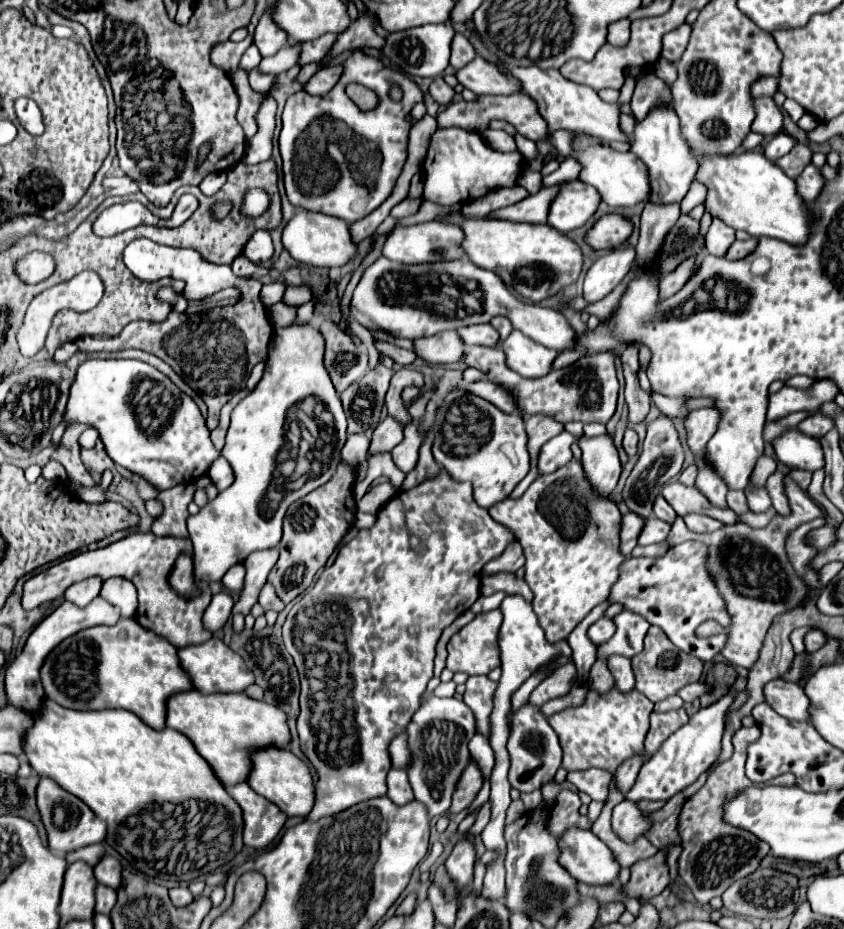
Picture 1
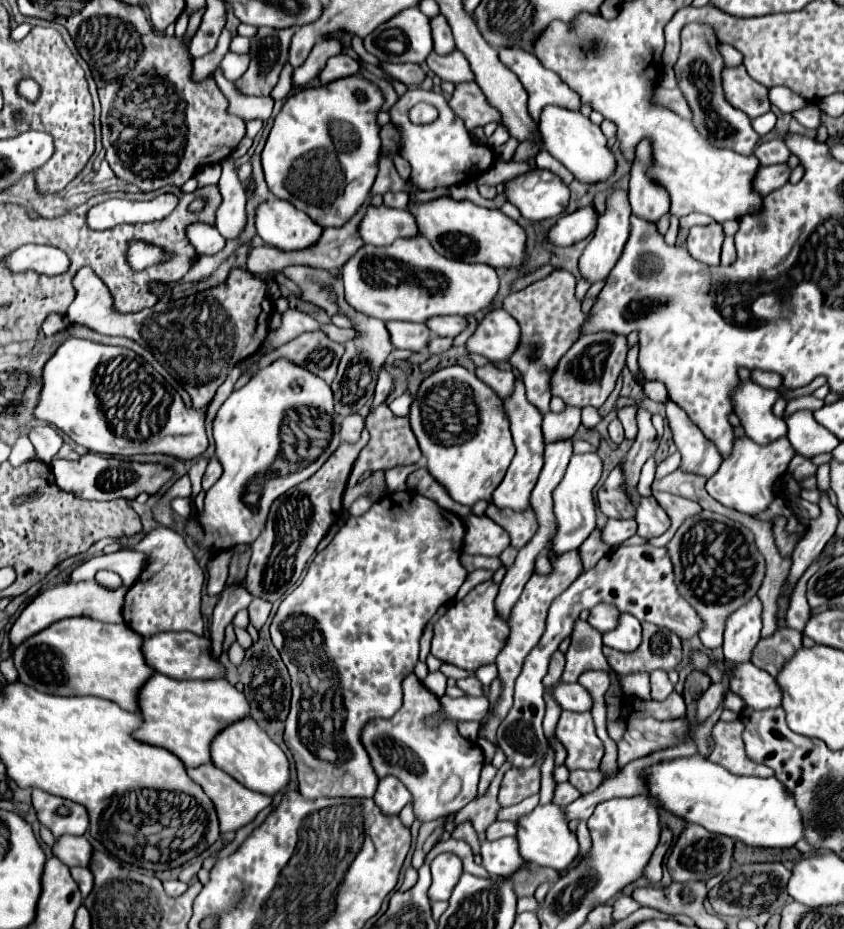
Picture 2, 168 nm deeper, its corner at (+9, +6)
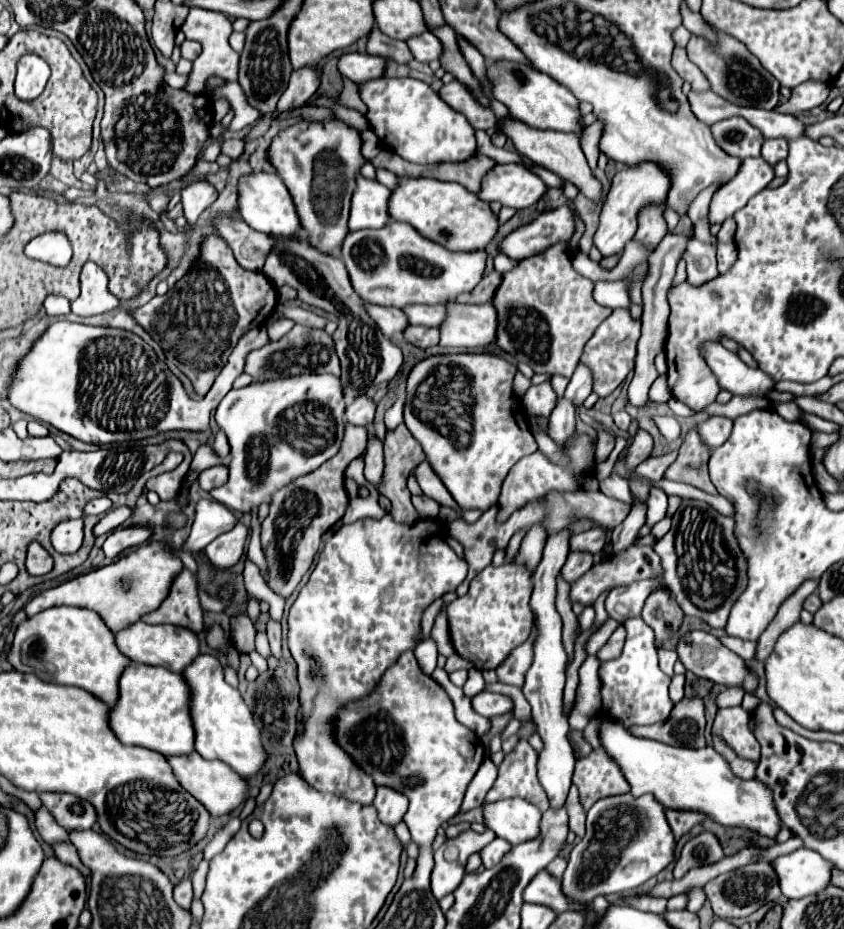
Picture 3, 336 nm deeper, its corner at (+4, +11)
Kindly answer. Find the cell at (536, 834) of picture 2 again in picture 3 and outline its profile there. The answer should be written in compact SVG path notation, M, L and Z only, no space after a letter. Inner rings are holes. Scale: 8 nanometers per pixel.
M518 797L484 805L484 819L486 827L512 845L540 837L540 809Z

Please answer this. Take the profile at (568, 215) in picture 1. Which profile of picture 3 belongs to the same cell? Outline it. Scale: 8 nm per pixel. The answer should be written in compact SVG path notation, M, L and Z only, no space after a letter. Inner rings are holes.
M508 163L496 165L482 183L480 199L484 201L500 201L506 207L526 209L538 203L546 193L548 185L530 171L524 163Z

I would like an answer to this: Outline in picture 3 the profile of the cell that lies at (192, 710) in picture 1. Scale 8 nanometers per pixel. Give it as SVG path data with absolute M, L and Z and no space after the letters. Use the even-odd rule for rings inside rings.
M130 665L120 677L120 699L110 711L112 731L126 745L148 747L168 757L194 753L196 731L192 725L190 701L192 689L182 675L164 667Z

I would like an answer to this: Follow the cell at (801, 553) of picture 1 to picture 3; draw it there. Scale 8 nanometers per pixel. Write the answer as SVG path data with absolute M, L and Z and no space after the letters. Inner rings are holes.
M692 429L684 437L678 459L668 467L664 477L670 481L688 483L688 485L692 485L704 493L716 495L716 489L708 477L708 457L710 457L708 447L702 445L698 433Z

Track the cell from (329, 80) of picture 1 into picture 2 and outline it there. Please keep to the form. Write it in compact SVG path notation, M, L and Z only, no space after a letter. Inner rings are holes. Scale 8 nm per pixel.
M337 54L337 56L329 58L329 62L327 62L327 66L319 78L323 84L327 84L327 82L355 76L355 74L359 74L359 62L347 54Z

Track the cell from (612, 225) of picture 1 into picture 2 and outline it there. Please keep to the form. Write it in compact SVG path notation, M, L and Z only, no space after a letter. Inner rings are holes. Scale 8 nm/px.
M591 206L579 208L571 214L561 216L555 226L547 232L547 240L553 246L573 246L575 242L581 242L589 234L593 234L597 222L597 212Z

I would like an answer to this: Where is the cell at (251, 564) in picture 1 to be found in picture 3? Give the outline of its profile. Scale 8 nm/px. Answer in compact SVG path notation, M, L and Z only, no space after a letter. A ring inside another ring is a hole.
M216 653L198 655L182 675L192 689L196 751L204 759L220 759L228 763L242 777L254 777L260 773L260 769L264 769L264 761L268 761L268 753L264 753L264 743L260 741L260 727L256 725L252 711L246 707L240 691L224 681L222 663L218 661Z

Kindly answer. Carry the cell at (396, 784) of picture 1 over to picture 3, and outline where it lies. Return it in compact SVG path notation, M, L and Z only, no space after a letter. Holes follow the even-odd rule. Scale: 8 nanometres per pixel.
M378 787L378 793L372 803L378 811L378 819L386 825L396 825L402 821L406 809L408 809L408 797L404 793L396 793L396 789Z

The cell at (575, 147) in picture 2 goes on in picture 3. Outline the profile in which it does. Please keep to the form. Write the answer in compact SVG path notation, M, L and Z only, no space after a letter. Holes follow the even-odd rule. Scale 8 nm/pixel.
M496 61L488 67L488 77L492 81L492 91L498 101L502 101L510 115L516 119L528 123L528 125L544 125L546 129L554 131L566 131L576 133L578 139L582 139L582 133L586 125L582 125L582 113L580 113L580 101L558 81L548 77L546 73L540 73L536 69L530 69L520 63L510 61Z

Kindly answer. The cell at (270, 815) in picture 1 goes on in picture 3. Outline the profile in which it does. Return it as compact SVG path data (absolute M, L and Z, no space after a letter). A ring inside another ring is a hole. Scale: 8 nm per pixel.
M190 753L190 755L180 755L180 757L168 757L180 785L188 789L208 811L212 817L222 817L232 813L236 807L240 807L246 799L256 797L259 794L259 787L248 785L244 777L240 777L230 765L224 765L222 761L210 761L200 757L200 753Z

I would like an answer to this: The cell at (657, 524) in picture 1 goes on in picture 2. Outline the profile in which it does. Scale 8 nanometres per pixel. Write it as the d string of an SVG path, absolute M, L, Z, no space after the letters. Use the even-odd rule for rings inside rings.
M607 520L607 524L601 530L601 540L609 546L615 546L623 540L627 540L629 536L633 536L637 532L637 522L631 520Z

